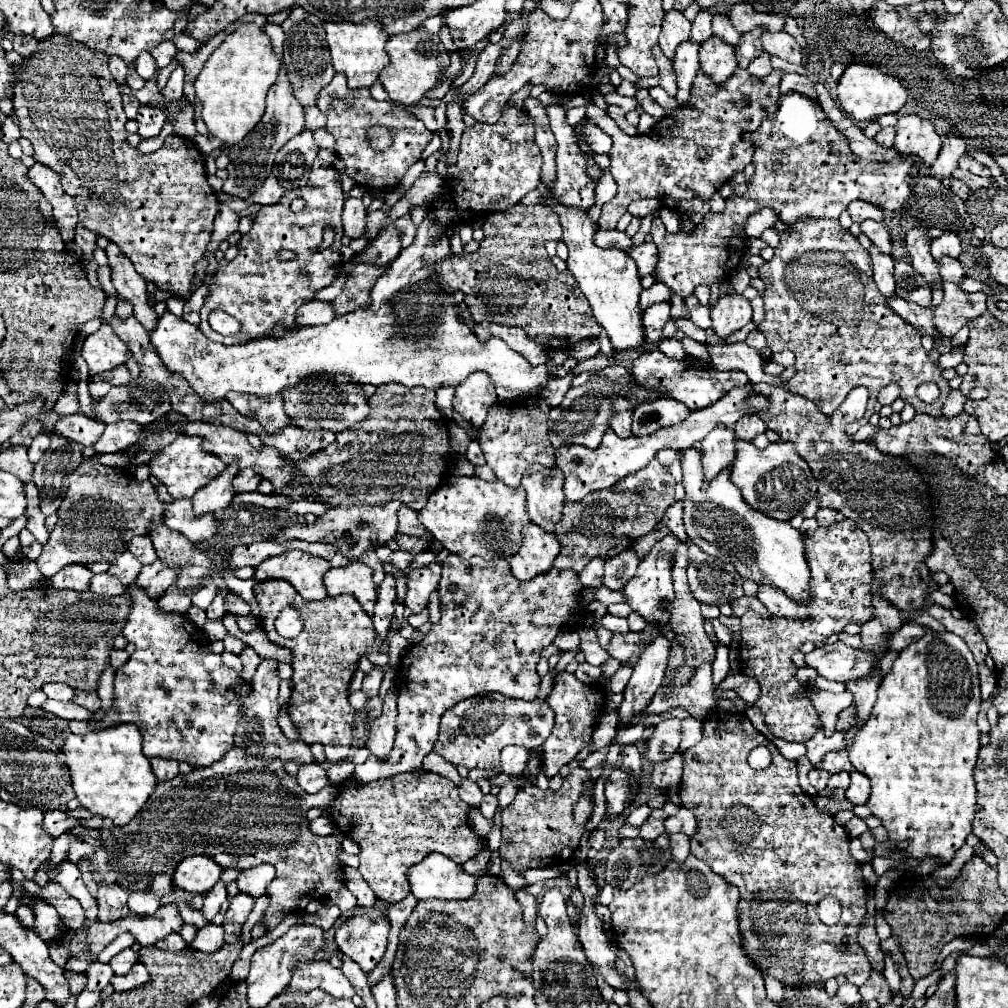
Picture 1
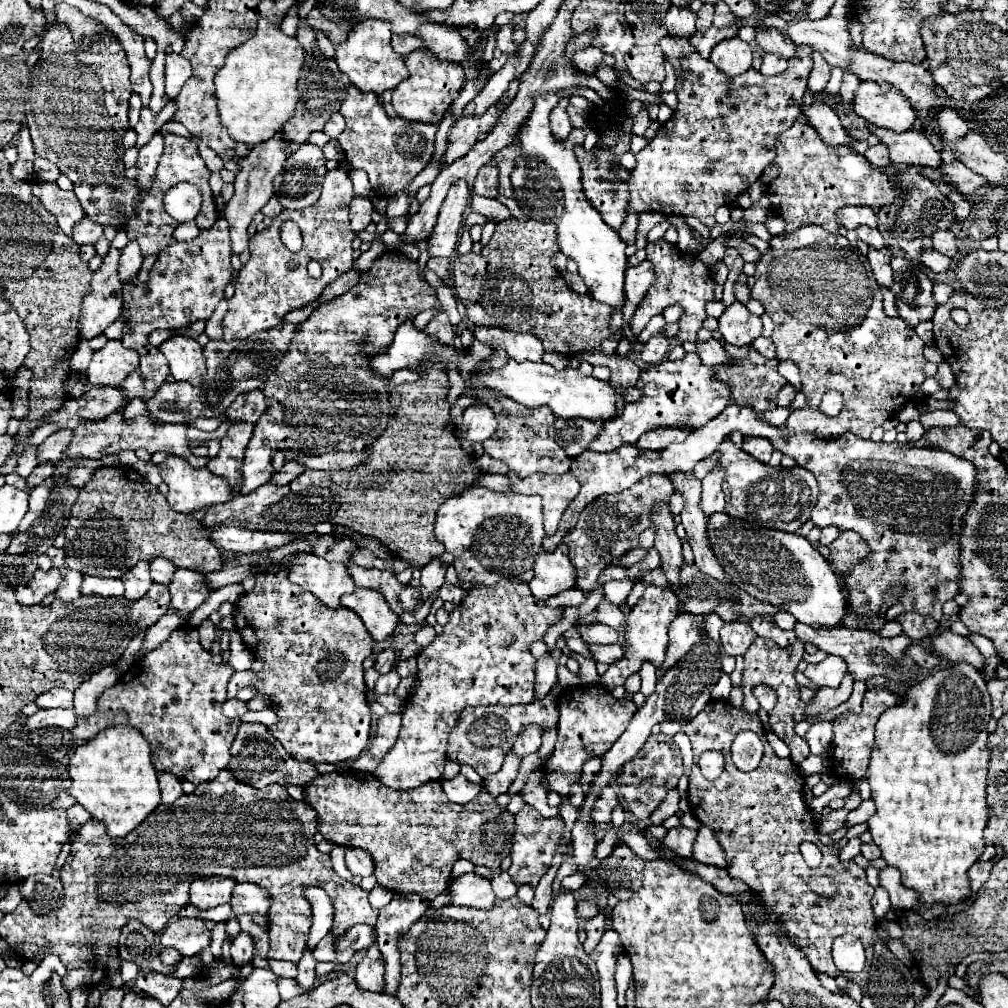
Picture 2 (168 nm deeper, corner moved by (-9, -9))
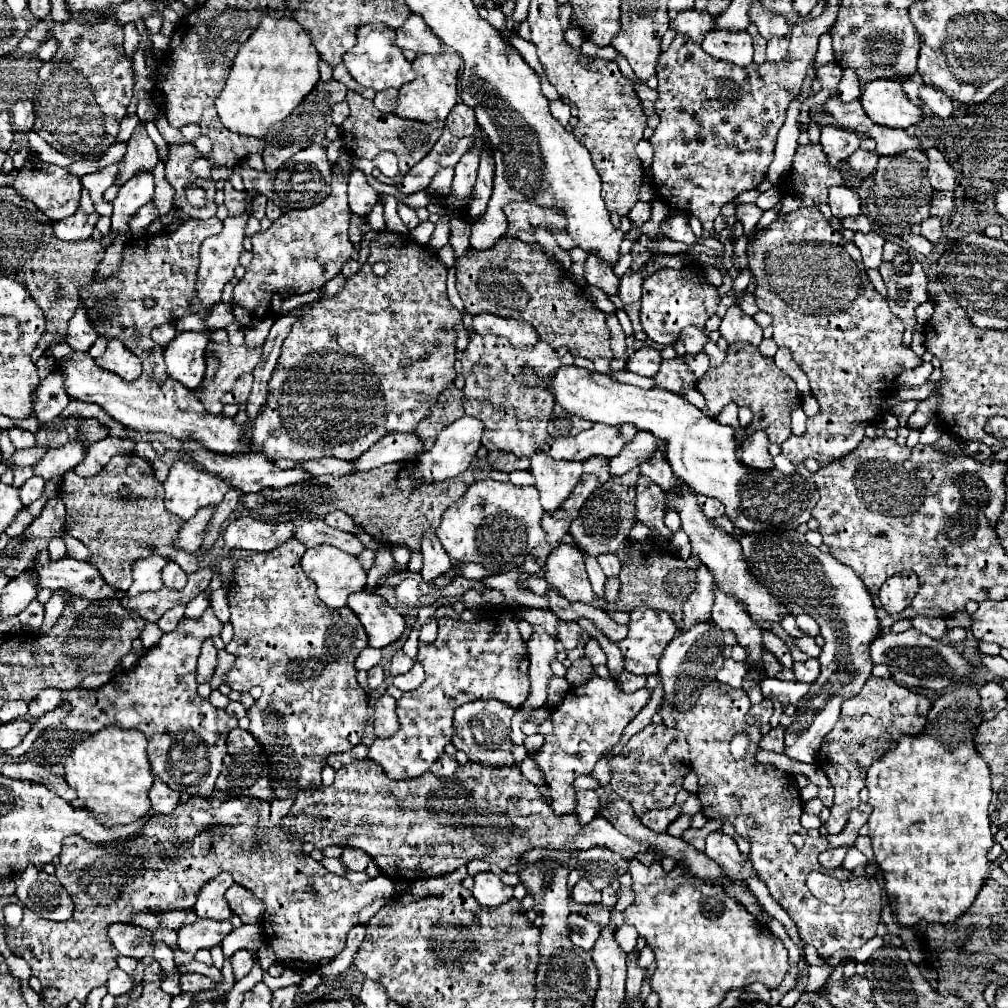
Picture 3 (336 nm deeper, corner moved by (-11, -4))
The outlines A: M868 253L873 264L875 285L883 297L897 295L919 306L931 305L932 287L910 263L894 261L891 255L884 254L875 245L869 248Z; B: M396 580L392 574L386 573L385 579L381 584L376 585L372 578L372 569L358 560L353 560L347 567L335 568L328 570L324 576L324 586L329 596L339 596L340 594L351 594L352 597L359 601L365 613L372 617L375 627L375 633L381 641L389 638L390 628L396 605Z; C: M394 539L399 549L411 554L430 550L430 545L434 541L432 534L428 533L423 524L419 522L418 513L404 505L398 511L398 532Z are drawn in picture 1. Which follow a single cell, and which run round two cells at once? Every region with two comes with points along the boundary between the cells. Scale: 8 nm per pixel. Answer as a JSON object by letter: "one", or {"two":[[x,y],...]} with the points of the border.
{"A":{"two":[[894,261],[893,276],[896,294]]},"B":{"two":[[378,585],[376,587],[377,598],[373,608],[373,616]]},"C":{"two":[[398,532],[419,536],[427,532]]}}

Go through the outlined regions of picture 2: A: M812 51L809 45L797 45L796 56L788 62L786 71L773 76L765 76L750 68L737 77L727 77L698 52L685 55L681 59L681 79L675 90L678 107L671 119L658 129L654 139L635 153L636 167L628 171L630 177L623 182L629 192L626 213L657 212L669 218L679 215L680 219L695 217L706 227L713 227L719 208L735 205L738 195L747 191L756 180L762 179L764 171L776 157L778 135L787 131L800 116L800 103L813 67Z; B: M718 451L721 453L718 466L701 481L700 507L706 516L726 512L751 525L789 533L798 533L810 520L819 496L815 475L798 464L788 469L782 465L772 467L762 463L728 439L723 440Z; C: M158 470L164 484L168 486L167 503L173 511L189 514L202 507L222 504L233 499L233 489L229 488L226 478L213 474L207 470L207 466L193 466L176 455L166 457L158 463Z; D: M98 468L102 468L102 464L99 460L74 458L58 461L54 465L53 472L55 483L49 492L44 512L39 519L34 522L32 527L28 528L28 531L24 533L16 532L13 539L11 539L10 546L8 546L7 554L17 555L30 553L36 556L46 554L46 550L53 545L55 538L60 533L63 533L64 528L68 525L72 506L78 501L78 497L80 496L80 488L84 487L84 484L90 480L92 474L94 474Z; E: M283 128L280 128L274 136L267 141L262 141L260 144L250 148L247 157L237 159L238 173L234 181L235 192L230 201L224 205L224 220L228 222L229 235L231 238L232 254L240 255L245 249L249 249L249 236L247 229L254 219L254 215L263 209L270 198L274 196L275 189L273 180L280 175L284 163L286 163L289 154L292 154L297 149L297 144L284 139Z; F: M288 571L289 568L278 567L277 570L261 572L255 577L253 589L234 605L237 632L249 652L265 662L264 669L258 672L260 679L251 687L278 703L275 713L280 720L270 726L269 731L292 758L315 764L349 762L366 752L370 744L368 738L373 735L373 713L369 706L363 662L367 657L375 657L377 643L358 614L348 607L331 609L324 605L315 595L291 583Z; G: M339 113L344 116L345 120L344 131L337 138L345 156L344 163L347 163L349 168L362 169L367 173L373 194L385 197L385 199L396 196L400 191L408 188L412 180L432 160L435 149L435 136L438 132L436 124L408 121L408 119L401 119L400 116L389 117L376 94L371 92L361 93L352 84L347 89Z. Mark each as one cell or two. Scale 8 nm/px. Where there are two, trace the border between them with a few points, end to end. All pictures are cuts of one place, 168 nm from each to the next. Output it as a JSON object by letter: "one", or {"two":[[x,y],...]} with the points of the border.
{"A":"one","B":{"two":[[718,465],[724,471],[724,483],[722,486],[725,500],[724,511]]},"C":"one","D":{"two":[[81,459],[67,475],[67,480],[79,488]]},"E":"one","F":"one","G":"one"}

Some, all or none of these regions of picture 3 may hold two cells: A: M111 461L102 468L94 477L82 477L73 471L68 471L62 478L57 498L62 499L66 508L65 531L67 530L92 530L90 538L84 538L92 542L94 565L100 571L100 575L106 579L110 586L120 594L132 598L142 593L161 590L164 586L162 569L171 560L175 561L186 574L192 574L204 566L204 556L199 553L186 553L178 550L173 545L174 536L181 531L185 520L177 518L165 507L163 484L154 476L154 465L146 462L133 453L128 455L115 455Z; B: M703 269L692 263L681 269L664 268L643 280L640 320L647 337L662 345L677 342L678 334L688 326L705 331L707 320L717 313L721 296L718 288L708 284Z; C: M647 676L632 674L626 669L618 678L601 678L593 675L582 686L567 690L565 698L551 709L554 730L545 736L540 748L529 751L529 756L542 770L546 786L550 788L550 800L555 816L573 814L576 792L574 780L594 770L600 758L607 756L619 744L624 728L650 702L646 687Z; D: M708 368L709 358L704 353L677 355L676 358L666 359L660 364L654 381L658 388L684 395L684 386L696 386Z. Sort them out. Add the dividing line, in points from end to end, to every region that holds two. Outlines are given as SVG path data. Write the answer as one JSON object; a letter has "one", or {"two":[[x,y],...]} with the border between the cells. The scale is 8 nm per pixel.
{"A":{"two":[[172,559],[157,555],[138,559],[131,566],[132,580],[125,593]]},"B":"one","C":{"two":[[615,679],[617,685],[626,692],[631,692],[641,687],[644,688]]},"D":{"two":[[683,356],[683,362],[699,378]]}}

